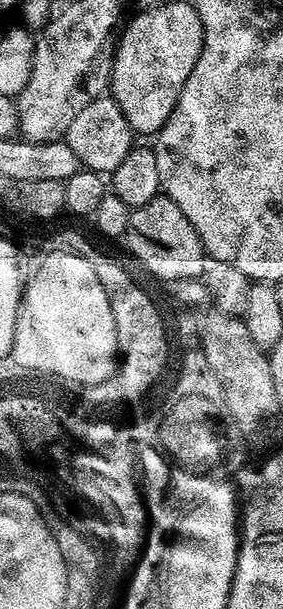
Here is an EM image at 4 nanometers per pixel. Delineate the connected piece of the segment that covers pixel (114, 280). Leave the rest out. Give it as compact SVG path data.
M104 256L100 263L95 264L95 271L105 288L105 296L109 296L109 308L113 308L119 360L115 374L109 376L109 380L101 384L79 386L77 390L85 401L92 402L95 406L103 406L106 402L125 404L129 398L144 390L163 365L163 331L160 330L159 320L155 317L155 310L152 309L150 301L140 293L141 288L135 289L135 286L128 282L125 277L126 268L118 261L110 260L110 257Z

